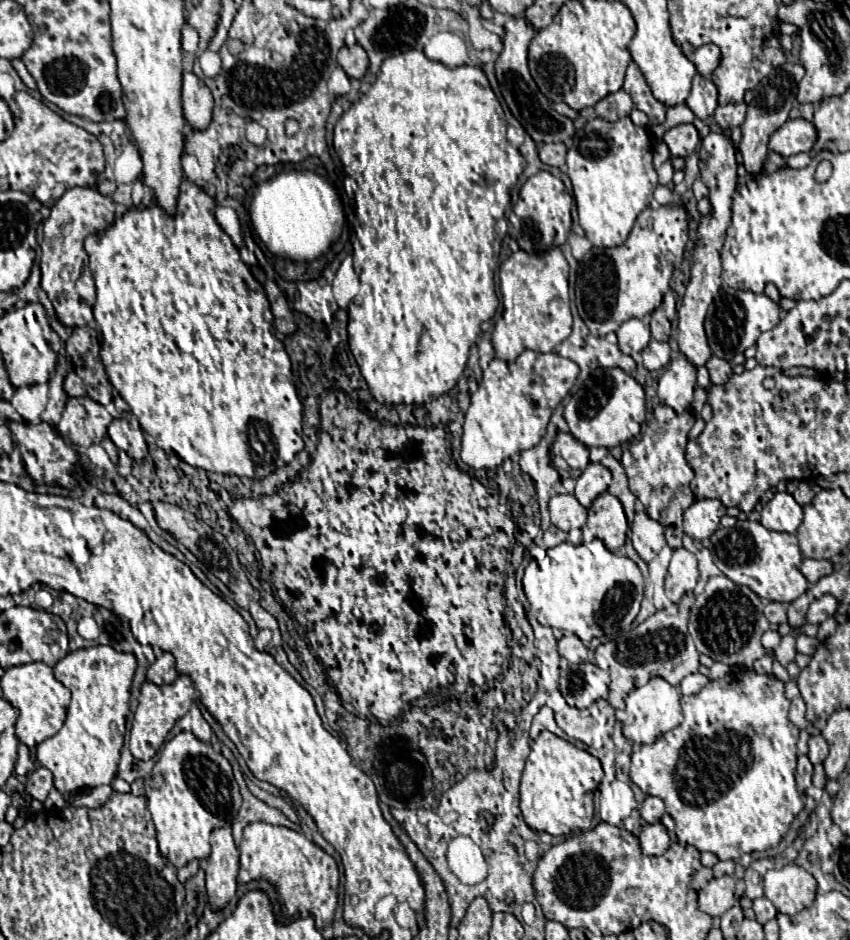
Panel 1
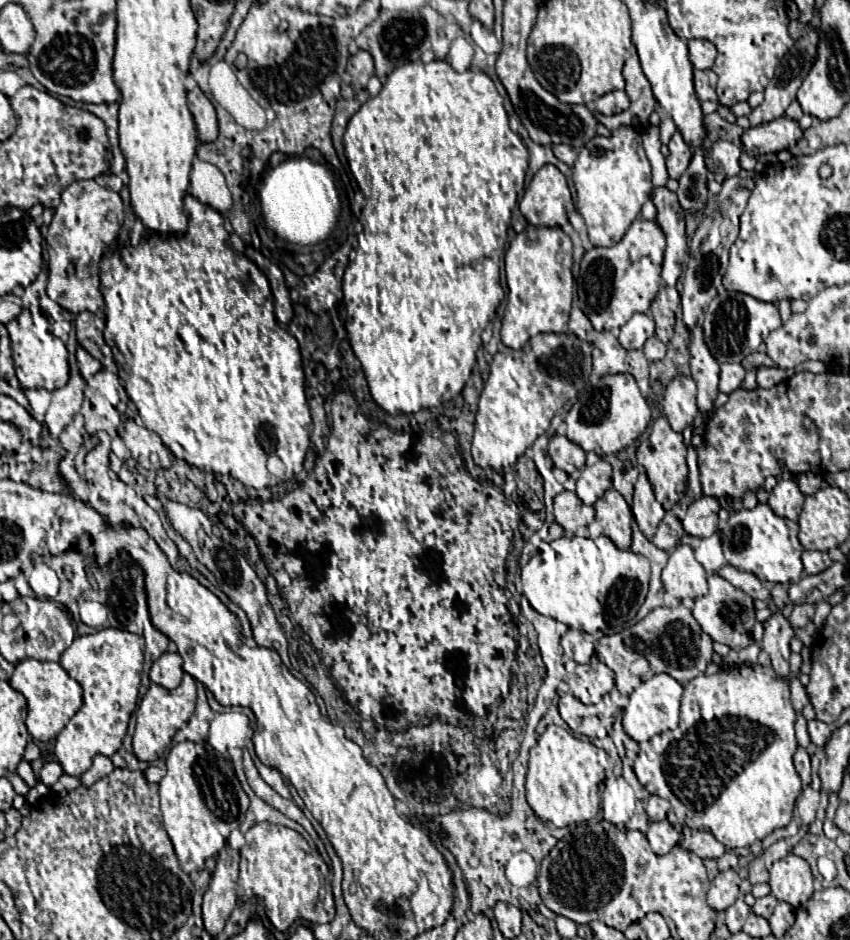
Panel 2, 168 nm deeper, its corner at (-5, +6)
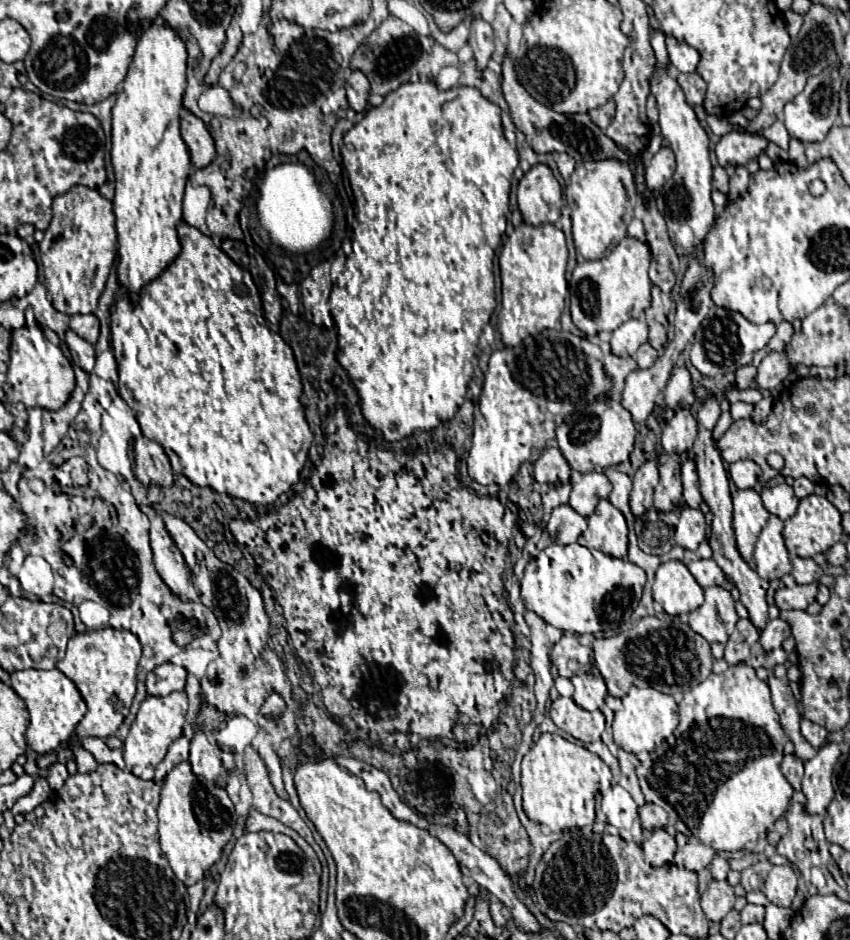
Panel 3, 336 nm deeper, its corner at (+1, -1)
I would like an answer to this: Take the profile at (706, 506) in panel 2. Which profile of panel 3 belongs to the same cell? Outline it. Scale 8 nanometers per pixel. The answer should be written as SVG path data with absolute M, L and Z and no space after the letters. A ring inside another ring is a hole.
M685 507L679 517L679 525L675 527L675 541L683 549L697 551L699 543L707 537L707 523L705 515L699 509Z

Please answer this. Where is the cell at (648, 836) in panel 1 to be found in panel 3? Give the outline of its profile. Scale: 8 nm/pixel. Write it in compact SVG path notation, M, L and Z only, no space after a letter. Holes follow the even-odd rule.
M655 829L653 833L645 837L645 841L641 843L641 849L649 865L661 867L665 863L671 863L673 853L675 853L675 839L663 829Z

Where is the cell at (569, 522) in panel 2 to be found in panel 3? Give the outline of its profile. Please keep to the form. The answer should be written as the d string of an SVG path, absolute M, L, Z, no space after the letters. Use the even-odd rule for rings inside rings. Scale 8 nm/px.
M559 505L553 509L547 523L547 531L559 545L575 543L577 537L587 529L587 519L581 517L571 505Z

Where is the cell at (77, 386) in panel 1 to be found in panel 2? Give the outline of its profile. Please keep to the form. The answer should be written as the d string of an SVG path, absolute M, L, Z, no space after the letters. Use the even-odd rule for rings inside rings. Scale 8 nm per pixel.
M77 346L77 362L79 362L79 370L81 370L83 378L89 378L101 370L99 360L89 356L89 352L85 352L85 348L81 348L81 346Z

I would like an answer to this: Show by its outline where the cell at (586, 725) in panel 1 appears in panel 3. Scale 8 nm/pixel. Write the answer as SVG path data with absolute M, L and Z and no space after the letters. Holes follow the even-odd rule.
M559 697L557 701L553 701L549 717L559 729L583 743L600 740L606 726L605 717L599 710L585 711L577 707L573 699L567 697Z

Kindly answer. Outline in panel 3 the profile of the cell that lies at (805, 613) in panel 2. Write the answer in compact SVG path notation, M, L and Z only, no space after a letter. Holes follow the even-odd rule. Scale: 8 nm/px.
M771 619L769 625L767 625L767 629L761 633L759 643L761 643L763 649L771 651L771 649L775 649L775 647L781 647L781 643L783 643L789 635L791 635L791 625L789 625L787 621L783 621L783 619Z

